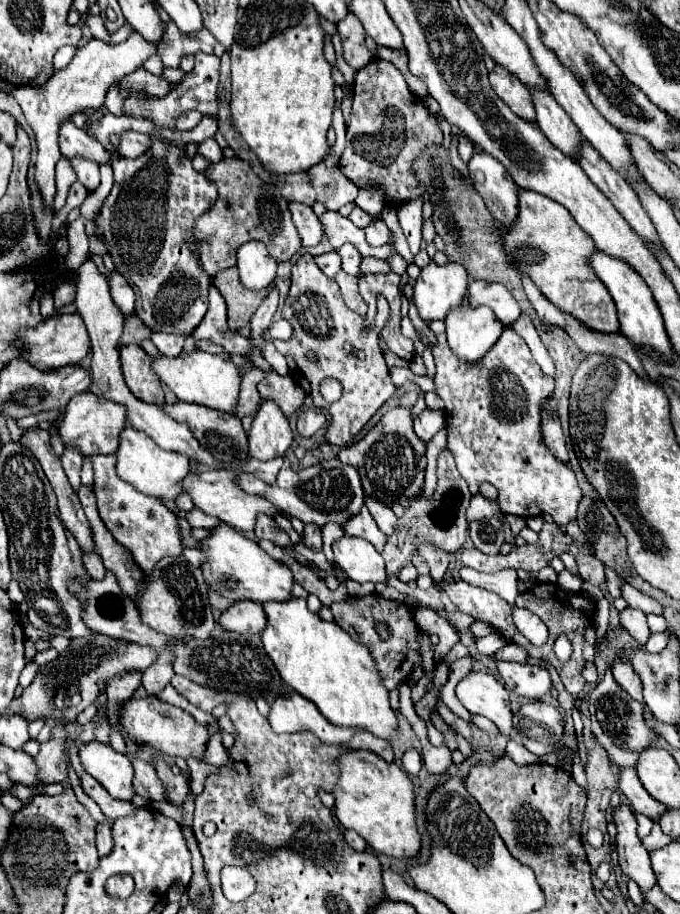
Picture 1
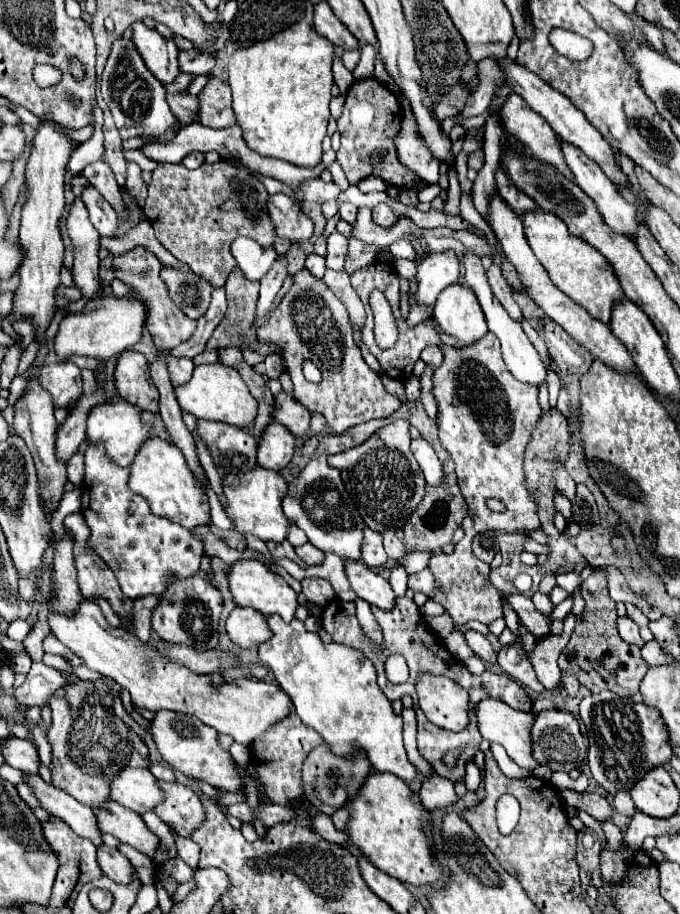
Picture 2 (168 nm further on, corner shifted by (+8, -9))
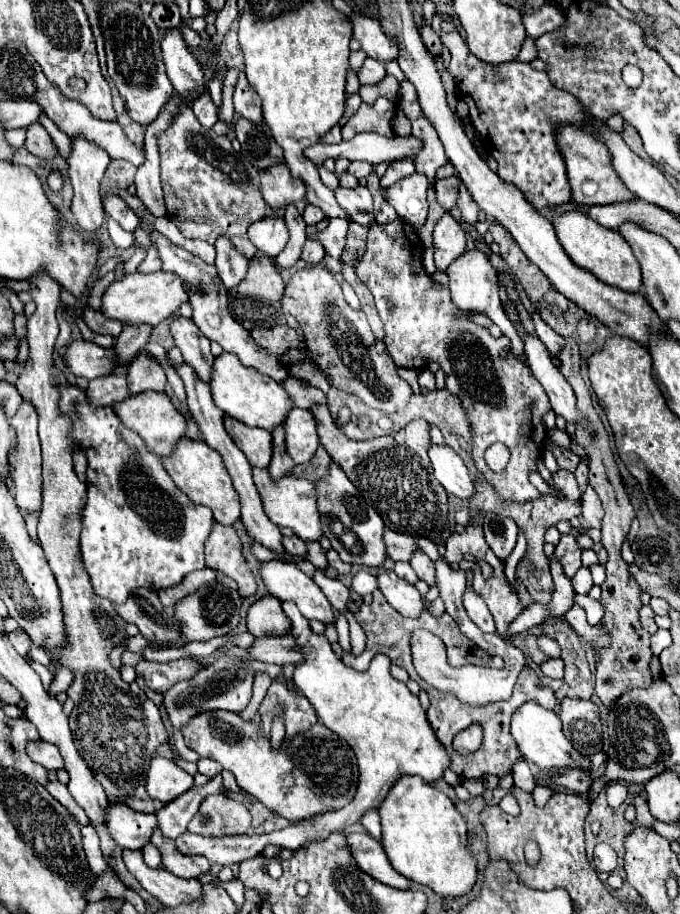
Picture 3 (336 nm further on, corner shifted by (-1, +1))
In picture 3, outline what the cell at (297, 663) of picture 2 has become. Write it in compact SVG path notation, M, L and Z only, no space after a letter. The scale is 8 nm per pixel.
M282 602L284 614L290 618L292 628L290 634L296 638L296 644L304 656L302 662L294 664L294 686L308 698L314 706L320 724L328 730L336 732L344 738L358 758L360 782L354 800L334 812L326 812L314 820L314 824L304 822L298 826L288 826L284 830L274 830L262 836L224 836L224 838L204 838L198 834L184 832L176 840L176 848L182 854L194 856L202 854L210 860L210 864L240 864L242 860L254 858L258 852L266 848L266 844L276 844L282 848L298 850L312 840L322 840L332 832L342 832L346 826L360 820L360 816L368 810L376 810L380 802L386 798L392 784L404 774L416 774L424 782L434 782L442 778L444 768L450 766L450 758L444 746L436 740L426 712L422 710L418 696L410 694L408 686L394 680L390 674L390 660L384 654L376 654L366 672L356 672L348 668L330 648L330 642L322 634L314 634L310 630L308 620L298 612L296 604Z

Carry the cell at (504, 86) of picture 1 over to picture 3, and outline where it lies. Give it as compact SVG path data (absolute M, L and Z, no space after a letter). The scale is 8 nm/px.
M560 124L560 128L556 128L556 144L566 164L566 176L572 186L572 200L576 204L586 204L586 206L614 204L614 202L628 202L634 198L634 194L624 186L624 182L612 170L606 146L594 140L584 128L576 128L576 124Z

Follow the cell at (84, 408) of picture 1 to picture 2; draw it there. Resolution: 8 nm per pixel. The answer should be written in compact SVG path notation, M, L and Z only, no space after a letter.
M113 400L113 402L99 404L95 406L95 410L91 410L89 420L87 420L87 438L91 444L103 440L109 458L113 458L119 466L131 466L143 442L149 440L149 426L141 422L139 406L133 406L125 400Z

